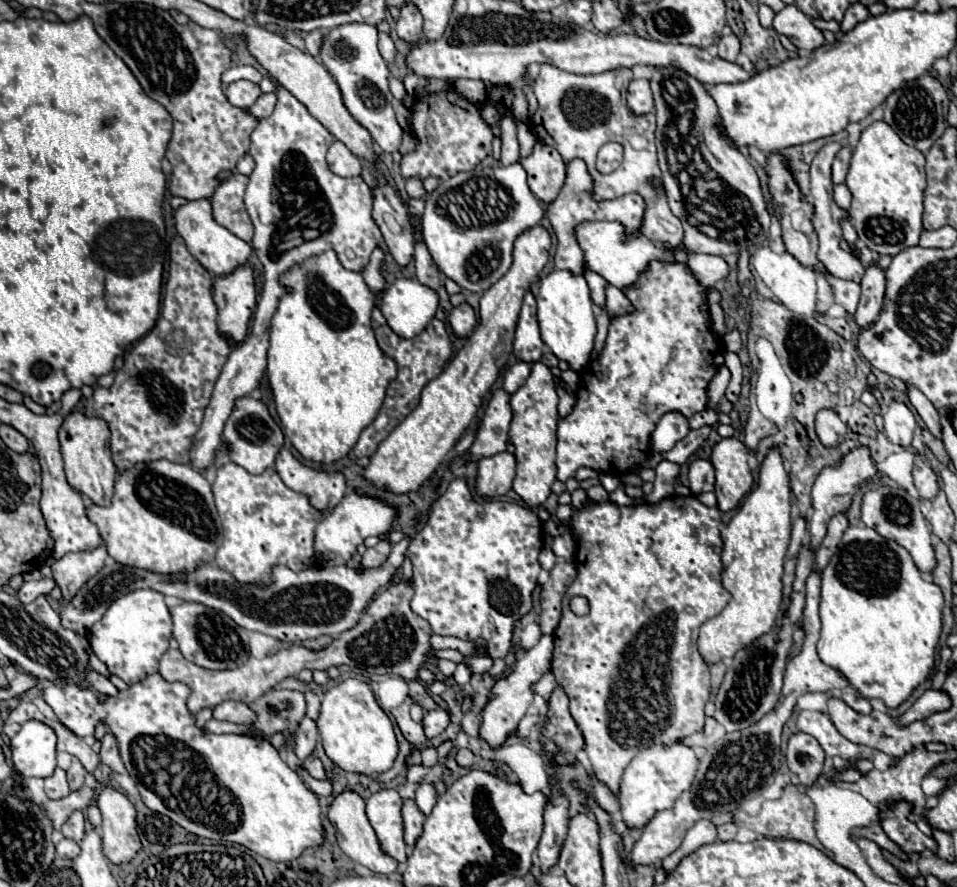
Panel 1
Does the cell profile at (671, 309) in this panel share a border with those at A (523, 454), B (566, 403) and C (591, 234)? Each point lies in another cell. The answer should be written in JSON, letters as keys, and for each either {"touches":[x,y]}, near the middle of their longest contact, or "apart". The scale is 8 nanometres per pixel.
{"A":{"touches":[556,448]},"B":{"touches":[572,409]},"C":{"touches":[645,268]}}

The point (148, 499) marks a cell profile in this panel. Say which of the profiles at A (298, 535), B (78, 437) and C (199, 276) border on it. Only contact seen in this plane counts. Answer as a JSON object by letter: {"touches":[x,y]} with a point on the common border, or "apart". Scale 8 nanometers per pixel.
{"A":{"touches":[219,517]},"B":{"touches":[111,496]},"C":{"touches":[155,459]}}

